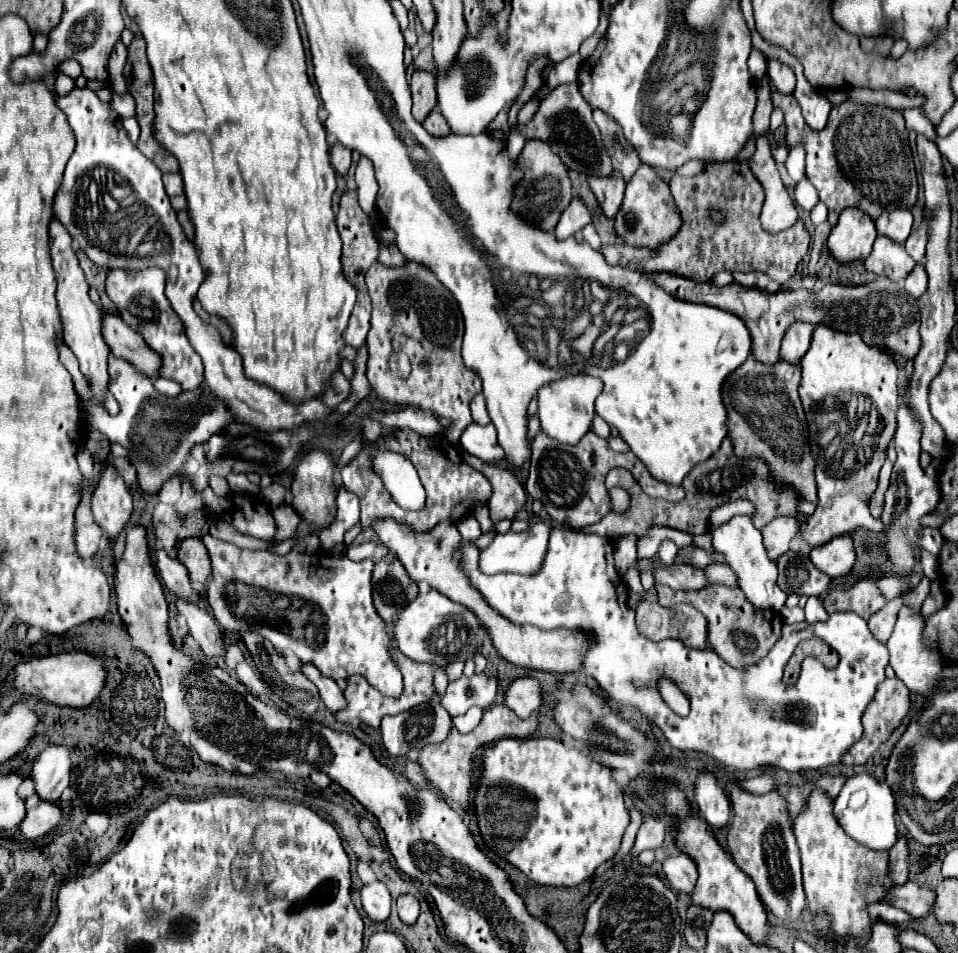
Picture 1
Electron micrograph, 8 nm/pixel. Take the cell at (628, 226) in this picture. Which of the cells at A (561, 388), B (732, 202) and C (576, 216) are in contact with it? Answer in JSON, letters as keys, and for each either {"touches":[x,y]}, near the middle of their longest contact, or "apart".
{"A":"apart","B":{"touches":[675,232]},"C":"apart"}

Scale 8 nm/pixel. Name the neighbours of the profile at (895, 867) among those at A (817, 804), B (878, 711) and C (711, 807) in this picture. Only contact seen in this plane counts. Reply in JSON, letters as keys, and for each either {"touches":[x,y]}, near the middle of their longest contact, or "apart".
{"A":{"touches":[888,869]},"B":"apart","C":"apart"}

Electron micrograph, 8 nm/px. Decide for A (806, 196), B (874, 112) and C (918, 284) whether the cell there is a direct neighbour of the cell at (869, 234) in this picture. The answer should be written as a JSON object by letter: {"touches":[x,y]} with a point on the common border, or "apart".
{"A":"apart","B":{"touches":[853,206]},"C":"apart"}

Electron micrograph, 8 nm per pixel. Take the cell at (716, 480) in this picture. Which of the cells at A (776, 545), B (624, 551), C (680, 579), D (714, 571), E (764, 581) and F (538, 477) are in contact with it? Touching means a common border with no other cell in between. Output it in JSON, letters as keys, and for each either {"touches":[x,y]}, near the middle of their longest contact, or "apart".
{"A":{"touches":[782,515]},"B":{"touches":[627,534]},"C":"apart","D":"apart","E":{"touches":[754,524]},"F":{"touches":[640,485]}}

